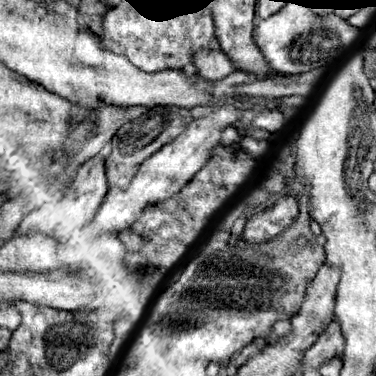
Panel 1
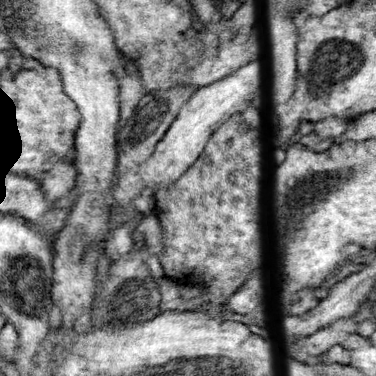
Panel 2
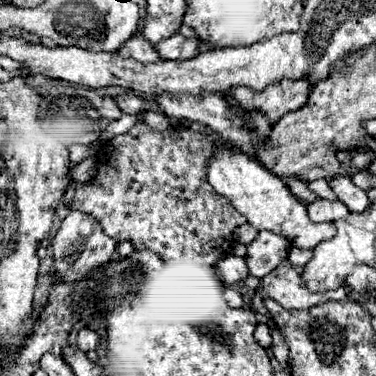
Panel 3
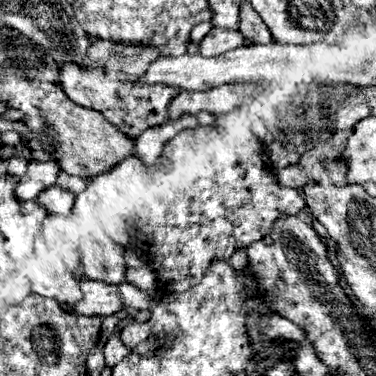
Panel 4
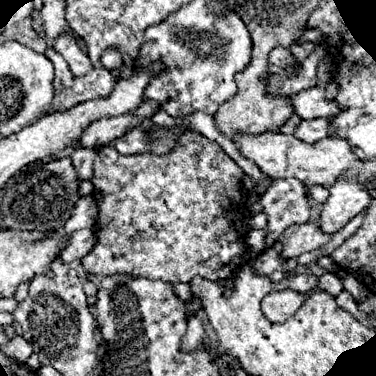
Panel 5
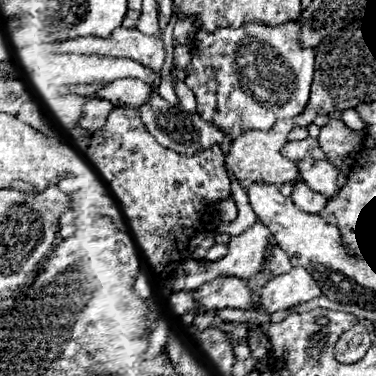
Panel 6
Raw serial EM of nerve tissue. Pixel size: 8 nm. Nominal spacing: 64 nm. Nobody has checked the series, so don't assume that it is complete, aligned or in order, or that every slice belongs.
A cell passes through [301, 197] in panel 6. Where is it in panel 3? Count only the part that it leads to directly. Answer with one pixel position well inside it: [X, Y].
[324, 210]

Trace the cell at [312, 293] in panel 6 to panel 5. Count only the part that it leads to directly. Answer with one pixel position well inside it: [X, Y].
[348, 199]

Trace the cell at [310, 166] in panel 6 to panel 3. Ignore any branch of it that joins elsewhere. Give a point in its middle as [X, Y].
[347, 192]

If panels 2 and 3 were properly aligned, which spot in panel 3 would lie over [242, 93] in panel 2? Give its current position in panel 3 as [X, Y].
[273, 219]

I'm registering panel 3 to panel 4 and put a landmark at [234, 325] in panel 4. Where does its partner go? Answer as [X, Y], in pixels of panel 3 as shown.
[131, 313]

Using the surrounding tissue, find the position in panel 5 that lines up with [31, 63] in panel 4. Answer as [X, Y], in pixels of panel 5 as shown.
[263, 4]

